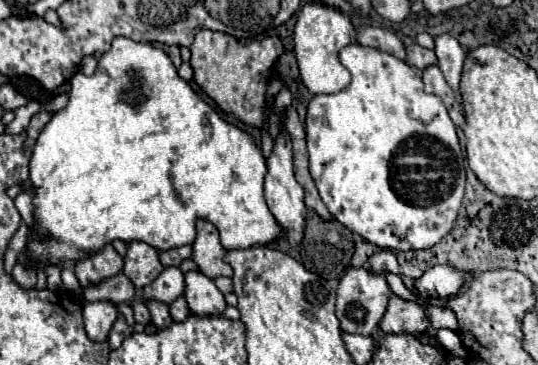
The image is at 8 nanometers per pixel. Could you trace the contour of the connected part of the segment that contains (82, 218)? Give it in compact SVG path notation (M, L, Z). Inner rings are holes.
M119 36L113 40L111 50L101 56L95 74L91 74L91 76L75 74L75 80L71 78L69 104L63 110L53 114L51 122L41 130L41 134L37 138L37 144L35 144L31 160L29 160L29 180L33 186L35 224L31 226L25 252L29 254L33 266L45 268L49 264L63 264L65 260L71 260L71 262L83 260L83 258L99 252L105 244L111 244L113 240L123 240L123 242L141 240L157 250L171 250L171 248L179 248L185 244L193 244L197 218L215 224L215 228L221 234L221 242L223 242L225 250L267 244L273 238L281 236L281 230L265 204L265 196L263 196L265 172L267 172L265 158L263 158L261 150L255 146L253 138L249 134L245 134L243 130L239 130L237 126L227 124L223 118L219 118L219 114L209 104L205 104L201 100L201 96L197 92L193 92L193 88L185 80L181 80L177 76L175 66L171 64L169 56L161 48L155 48L153 44L133 42L129 38Z

